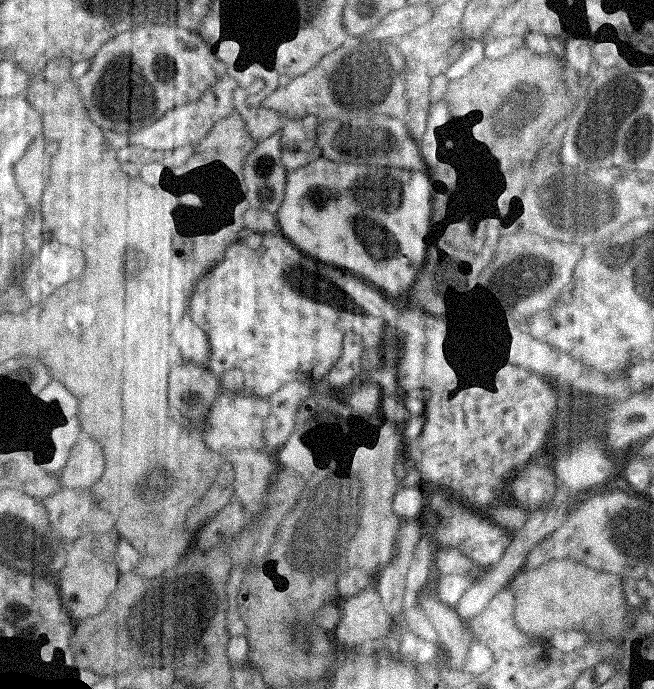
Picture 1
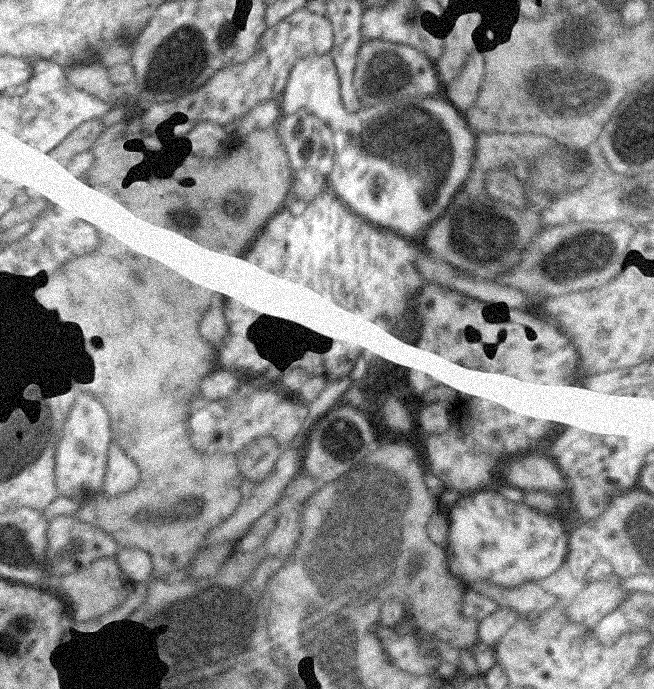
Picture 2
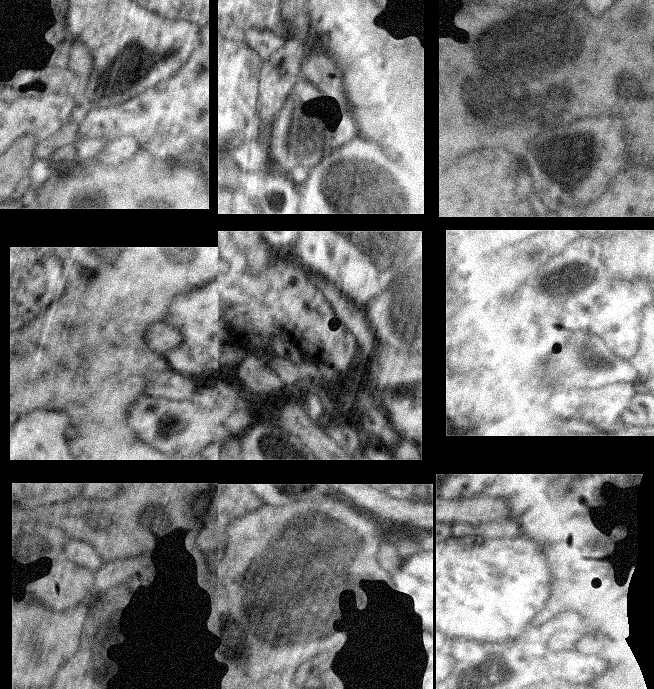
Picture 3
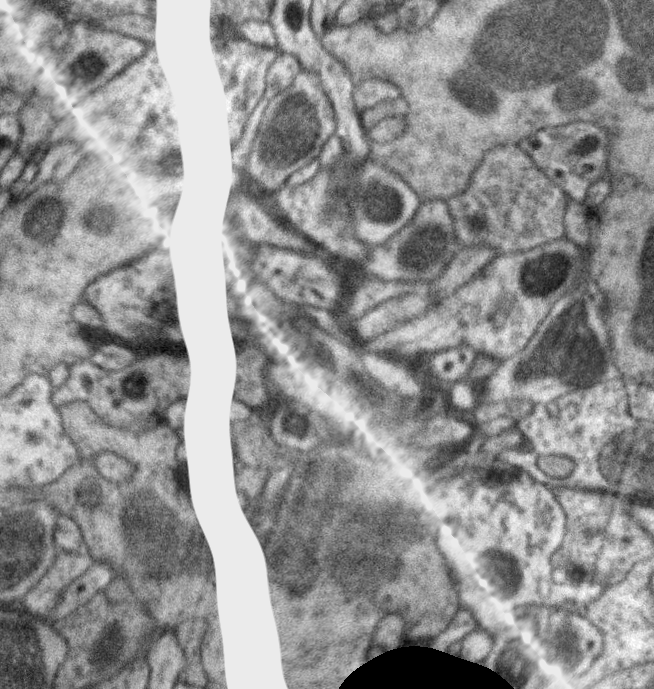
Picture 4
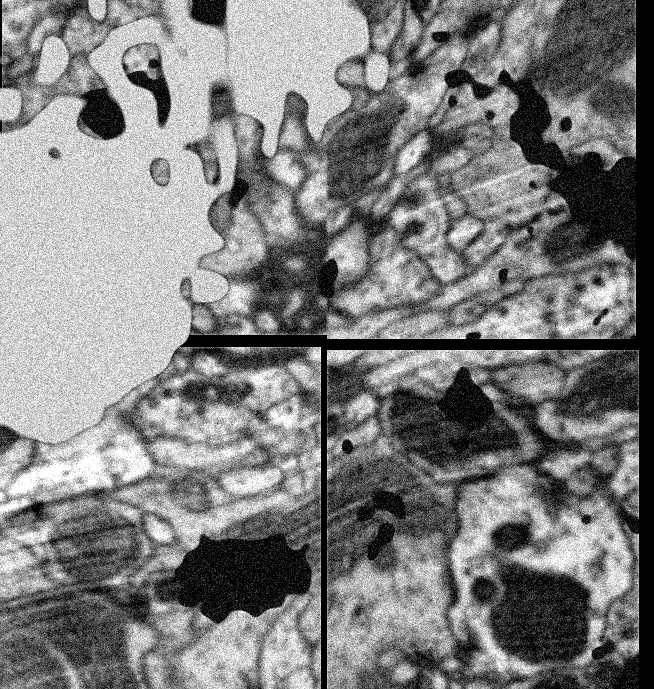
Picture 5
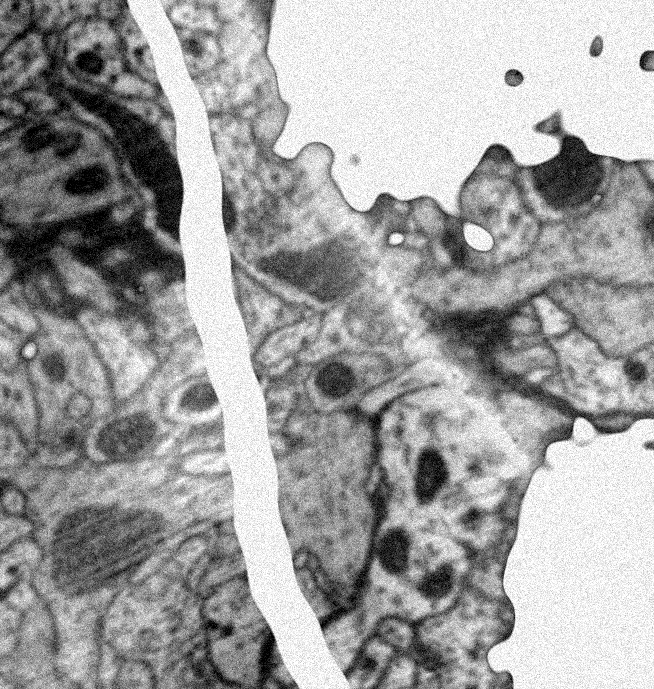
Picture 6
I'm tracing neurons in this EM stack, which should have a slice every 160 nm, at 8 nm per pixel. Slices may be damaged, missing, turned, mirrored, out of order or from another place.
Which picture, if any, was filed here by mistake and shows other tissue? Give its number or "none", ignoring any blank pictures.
none

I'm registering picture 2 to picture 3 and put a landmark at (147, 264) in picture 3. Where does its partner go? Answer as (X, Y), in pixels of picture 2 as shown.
(194, 207)

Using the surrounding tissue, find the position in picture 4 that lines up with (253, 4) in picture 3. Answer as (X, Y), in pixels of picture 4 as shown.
(264, 13)

